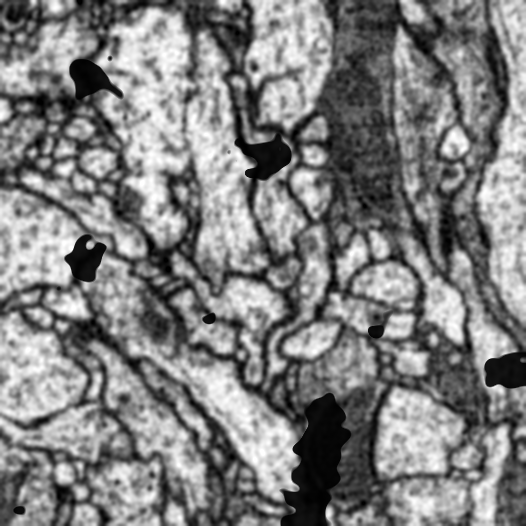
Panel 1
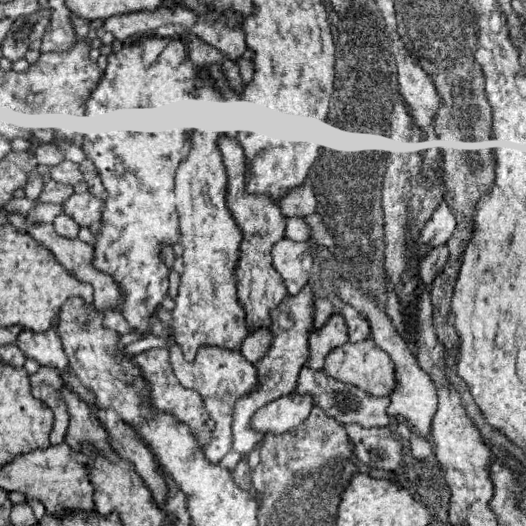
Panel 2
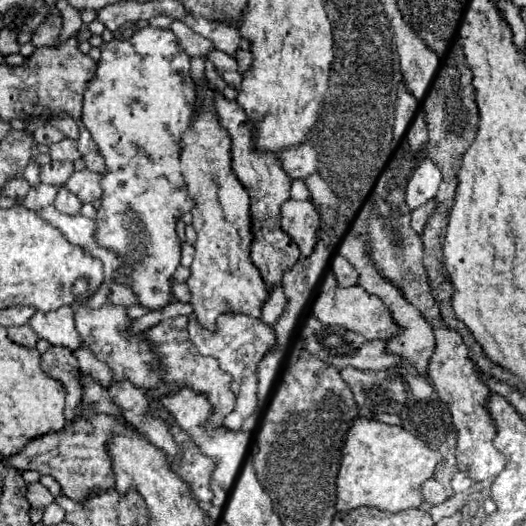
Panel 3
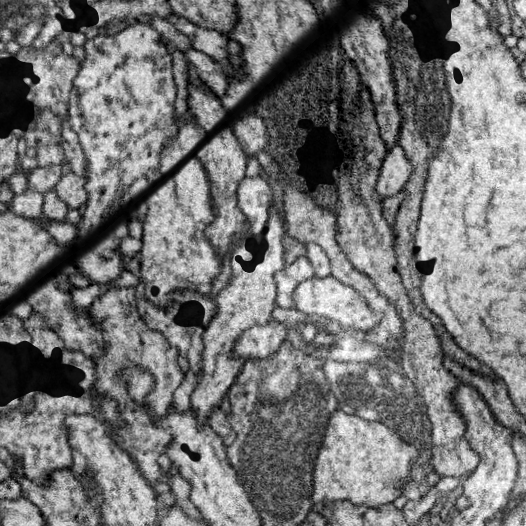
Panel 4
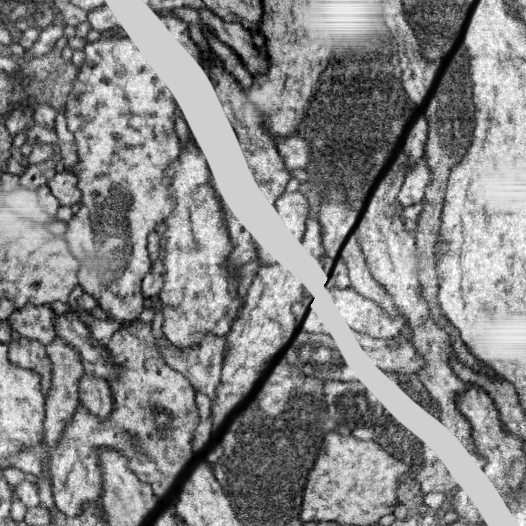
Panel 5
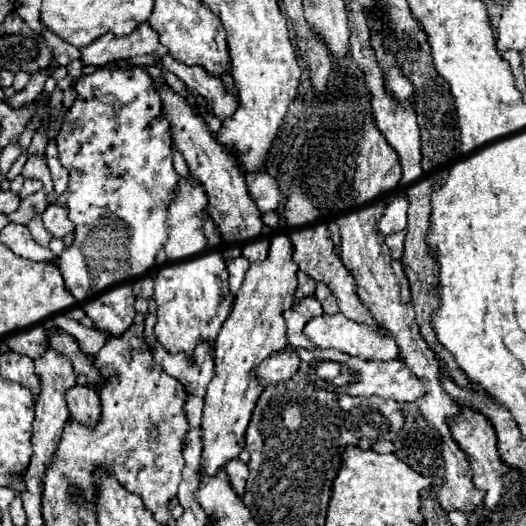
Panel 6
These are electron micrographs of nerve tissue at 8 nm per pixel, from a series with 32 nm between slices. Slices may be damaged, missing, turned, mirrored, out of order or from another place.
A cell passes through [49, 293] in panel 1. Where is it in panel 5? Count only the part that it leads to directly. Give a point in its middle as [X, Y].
[34, 322]

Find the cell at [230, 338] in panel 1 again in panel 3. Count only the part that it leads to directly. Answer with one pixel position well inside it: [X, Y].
[184, 366]

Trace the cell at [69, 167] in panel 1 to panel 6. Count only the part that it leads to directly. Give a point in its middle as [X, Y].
[18, 238]

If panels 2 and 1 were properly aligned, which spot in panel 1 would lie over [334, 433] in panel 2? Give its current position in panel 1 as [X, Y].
[368, 351]

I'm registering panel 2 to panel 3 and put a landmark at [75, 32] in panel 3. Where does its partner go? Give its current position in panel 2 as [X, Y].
[83, 42]

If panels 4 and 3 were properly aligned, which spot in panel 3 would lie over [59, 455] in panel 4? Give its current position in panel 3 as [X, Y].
[105, 481]

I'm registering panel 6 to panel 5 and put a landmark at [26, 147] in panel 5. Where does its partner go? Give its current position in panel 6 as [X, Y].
[17, 181]

